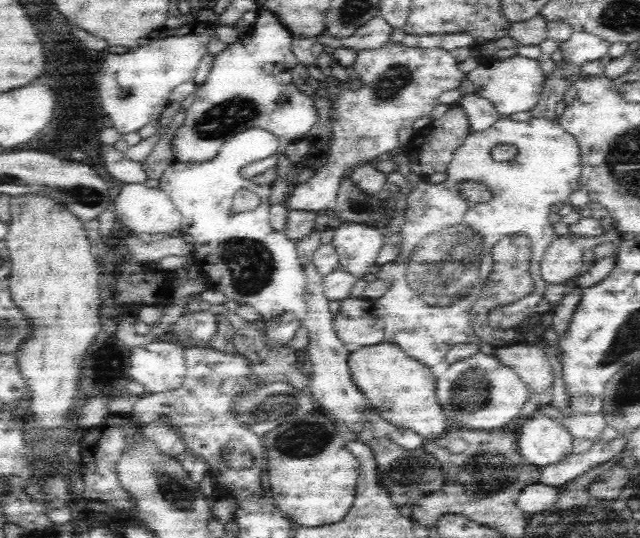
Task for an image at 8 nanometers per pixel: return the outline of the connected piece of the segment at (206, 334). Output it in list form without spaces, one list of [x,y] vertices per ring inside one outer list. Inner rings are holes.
[[[211,309],[205,311],[184,312],[171,327],[172,339],[183,346],[206,346],[216,333],[216,316]]]

